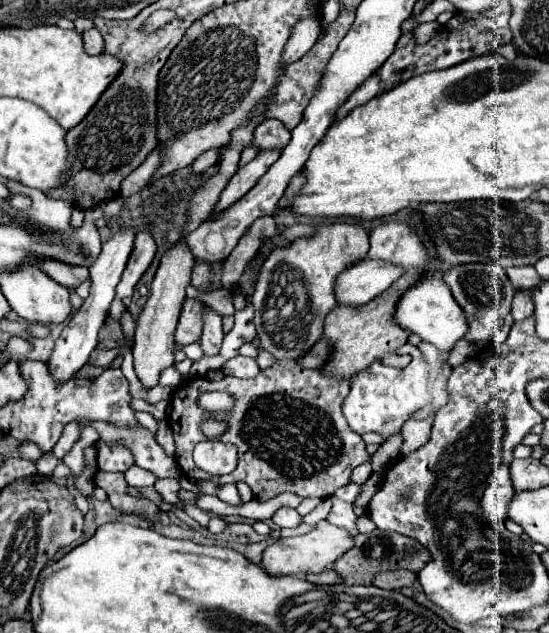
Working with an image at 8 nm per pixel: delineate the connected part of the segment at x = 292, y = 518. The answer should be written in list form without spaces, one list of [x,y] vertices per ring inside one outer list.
[[[281,508],[275,516],[273,516],[273,522],[279,526],[279,528],[297,528],[301,524],[301,516],[297,510],[293,508]]]

